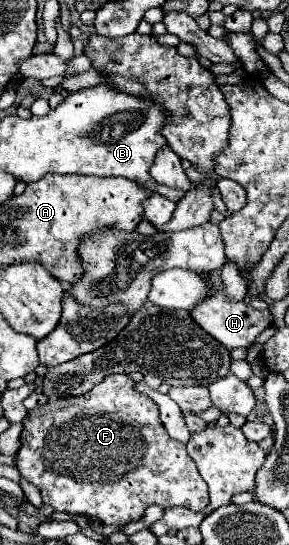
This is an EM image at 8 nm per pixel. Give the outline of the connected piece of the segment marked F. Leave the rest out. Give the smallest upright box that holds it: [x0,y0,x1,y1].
[16,374,208,526]

